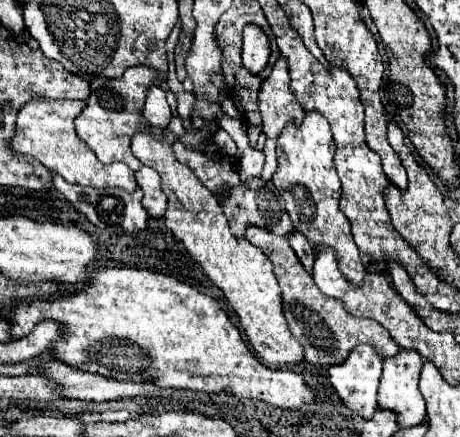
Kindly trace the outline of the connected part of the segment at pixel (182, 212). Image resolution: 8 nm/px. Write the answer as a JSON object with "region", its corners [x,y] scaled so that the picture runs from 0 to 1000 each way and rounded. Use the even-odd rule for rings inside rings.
{"region":[[[330,195],[317,217],[317,240],[309,249],[309,268],[326,295],[348,295],[348,309],[326,300],[300,300],[287,314],[287,350],[313,373],[335,382],[352,405],[352,432],[365,446],[365,483],[357,492],[361,519],[378,533],[378,542],[409,570],[409,579],[439,606],[443,625],[457,643],[483,661],[496,693],[522,725],[522,744],[530,748],[539,780],[557,799],[557,808],[574,822],[583,840],[617,840],[622,831],[648,831],[661,822],[657,789],[635,771],[622,748],[622,730],[613,721],[613,684],[609,657],[591,625],[591,602],[570,570],[543,561],[543,551],[513,547],[500,533],[496,506],[474,469],[474,455],[452,437],[426,396],[391,373],[378,355],[374,327],[361,323],[357,300],[374,272],[370,240],[361,236],[361,213],[352,199]]]}

